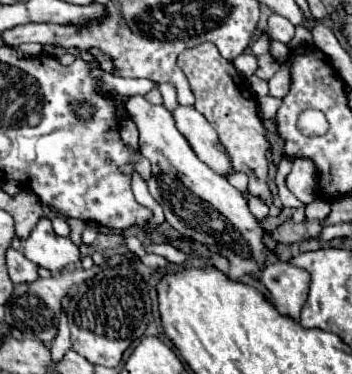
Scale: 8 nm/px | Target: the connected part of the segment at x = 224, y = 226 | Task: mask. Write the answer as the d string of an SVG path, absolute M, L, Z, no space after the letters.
M132 96L126 102L126 110L140 130L140 152L152 164L148 188L152 198L164 208L166 222L178 230L182 238L212 246L224 254L230 262L232 278L238 280L240 276L258 274L268 256L264 252L264 230L260 220L252 216L242 192L198 160L164 106L154 106L144 96Z

